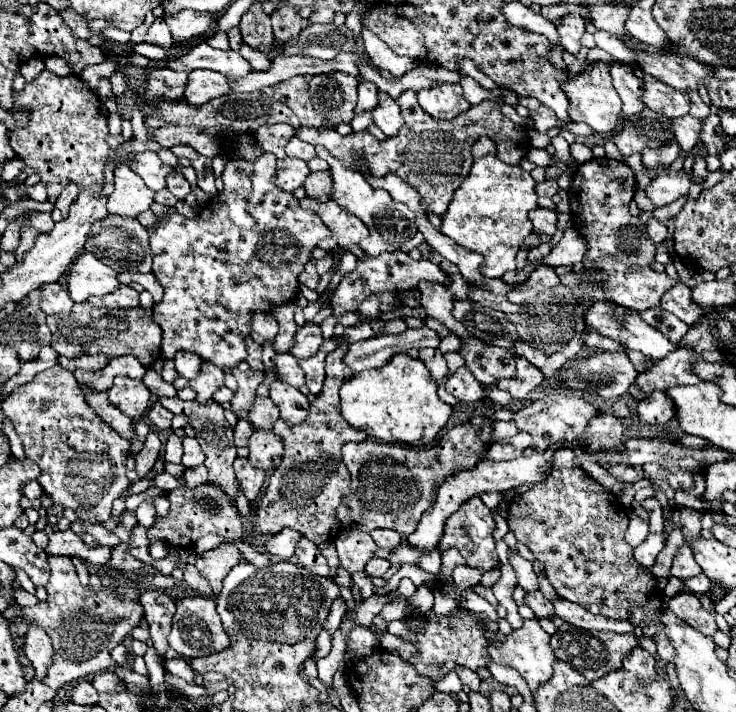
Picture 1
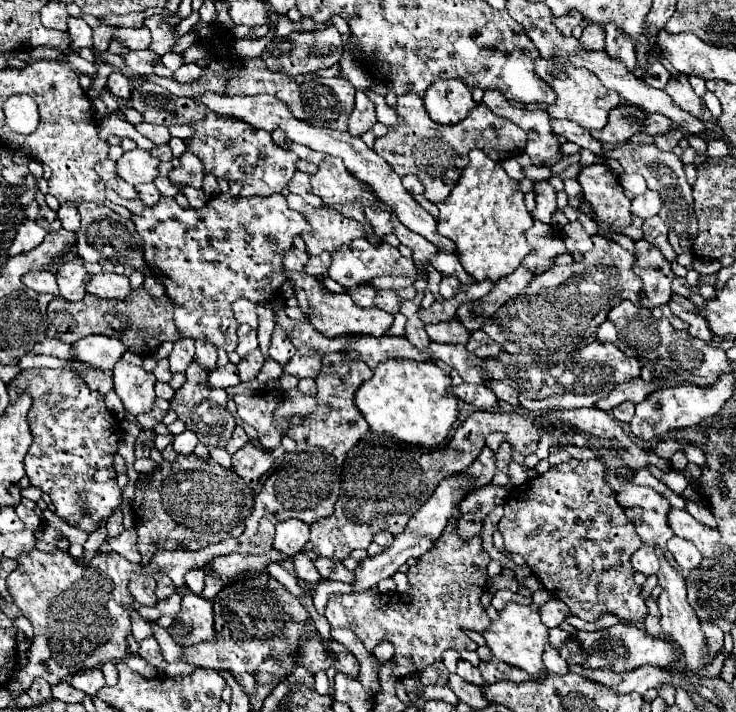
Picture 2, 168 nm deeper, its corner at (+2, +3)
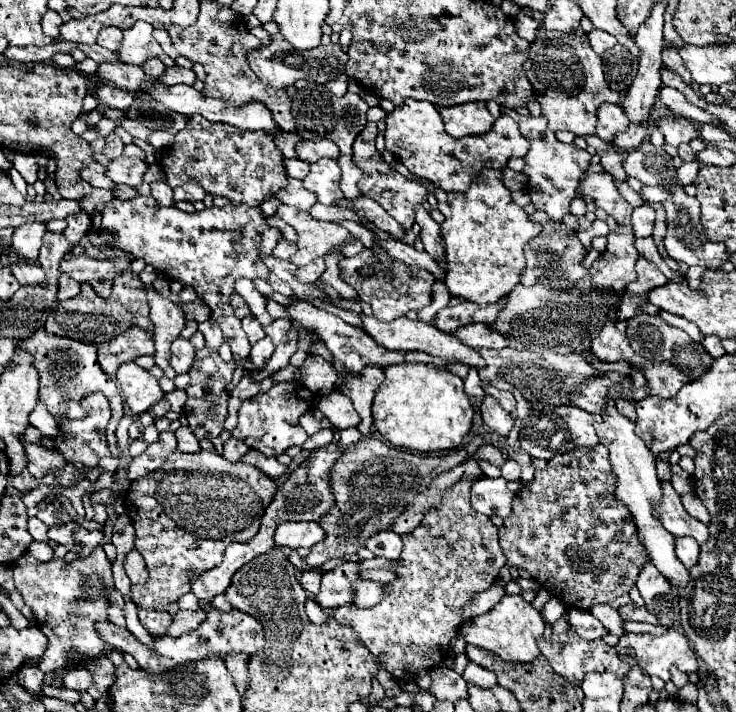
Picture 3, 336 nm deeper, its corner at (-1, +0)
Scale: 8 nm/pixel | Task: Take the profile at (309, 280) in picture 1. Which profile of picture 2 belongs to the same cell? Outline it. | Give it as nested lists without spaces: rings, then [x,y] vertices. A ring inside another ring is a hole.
[[[292,248],[292,250],[284,250],[284,252],[282,252],[282,264],[284,264],[284,268],[288,268],[288,270],[298,270],[298,272],[302,272],[306,262],[308,262],[308,254],[302,252],[302,250]]]

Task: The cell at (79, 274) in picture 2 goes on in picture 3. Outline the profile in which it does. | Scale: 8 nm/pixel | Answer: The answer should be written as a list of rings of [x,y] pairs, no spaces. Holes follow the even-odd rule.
[[[61,273],[61,277],[59,277],[59,293],[57,293],[57,299],[71,299],[71,297],[75,297],[75,295],[79,295],[81,293],[81,285],[77,283],[77,281],[73,281],[73,279],[69,279],[69,275],[65,275],[65,273]]]

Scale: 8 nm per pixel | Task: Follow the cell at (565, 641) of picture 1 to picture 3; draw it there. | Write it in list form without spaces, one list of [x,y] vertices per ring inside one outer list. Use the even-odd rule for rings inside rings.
[[[667,629],[665,635],[661,637],[655,637],[655,635],[649,635],[649,633],[643,633],[643,635],[635,635],[635,633],[625,633],[619,637],[619,643],[615,645],[617,647],[617,655],[621,655],[621,661],[627,663],[629,667],[641,667],[641,671],[645,675],[657,675],[661,677],[663,681],[671,681],[671,673],[669,669],[675,665],[679,671],[683,673],[693,673],[699,669],[699,663],[697,663],[697,657],[693,653],[693,649],[689,647],[689,641],[685,635],[681,635],[679,631],[675,629]]]

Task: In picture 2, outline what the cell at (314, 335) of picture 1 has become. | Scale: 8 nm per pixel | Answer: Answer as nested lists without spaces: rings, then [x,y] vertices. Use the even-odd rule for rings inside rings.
[[[286,270],[286,278],[290,278],[290,282],[294,284],[296,300],[298,300],[302,314],[310,320],[310,324],[318,332],[322,332],[328,338],[336,338],[342,334],[354,334],[354,332],[362,332],[362,334],[370,334],[370,336],[380,338],[380,336],[386,336],[388,330],[392,328],[394,314],[386,314],[378,308],[360,308],[354,304],[354,300],[346,292],[334,294],[314,276],[308,276],[304,272],[288,272]]]

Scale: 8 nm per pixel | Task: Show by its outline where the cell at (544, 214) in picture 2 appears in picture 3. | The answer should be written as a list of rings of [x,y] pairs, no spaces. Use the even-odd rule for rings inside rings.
[[[501,105],[501,115],[509,115],[511,119],[517,121],[519,131],[523,137],[527,137],[531,141],[531,149],[525,155],[525,169],[523,173],[529,179],[529,197],[531,203],[545,211],[553,221],[561,221],[565,213],[569,213],[569,201],[575,197],[575,187],[581,181],[581,175],[585,173],[585,167],[589,165],[591,155],[585,149],[575,147],[573,143],[561,143],[553,131],[549,131],[547,127],[547,119],[545,117],[523,117],[519,115],[515,109],[509,109],[505,105]]]

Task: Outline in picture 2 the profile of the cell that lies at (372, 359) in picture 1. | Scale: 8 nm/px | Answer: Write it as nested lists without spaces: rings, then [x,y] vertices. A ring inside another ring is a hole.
[[[456,318],[440,324],[426,324],[426,332],[432,342],[440,344],[466,344],[470,338],[470,330]]]

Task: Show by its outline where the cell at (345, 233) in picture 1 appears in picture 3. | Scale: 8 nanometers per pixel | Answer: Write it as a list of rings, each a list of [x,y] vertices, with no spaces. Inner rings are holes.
[[[277,207],[277,217],[287,221],[299,235],[299,251],[289,259],[297,267],[311,263],[315,257],[339,251],[345,243],[357,241],[341,223],[325,223],[313,219],[309,213],[301,213],[295,207]]]

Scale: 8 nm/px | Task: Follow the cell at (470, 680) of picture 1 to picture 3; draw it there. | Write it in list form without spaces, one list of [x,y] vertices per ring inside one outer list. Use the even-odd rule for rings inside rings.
[[[467,663],[465,671],[463,671],[463,679],[465,679],[467,683],[473,683],[473,685],[483,687],[483,689],[489,689],[489,687],[497,685],[495,675],[493,675],[491,671],[487,671],[487,669],[475,665],[475,663]]]

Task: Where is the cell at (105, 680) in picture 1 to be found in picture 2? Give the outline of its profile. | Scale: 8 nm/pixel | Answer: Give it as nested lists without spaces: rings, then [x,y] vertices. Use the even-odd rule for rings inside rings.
[[[92,668],[92,670],[86,670],[86,672],[78,674],[78,676],[72,676],[72,678],[70,678],[70,684],[72,684],[74,688],[86,692],[88,696],[96,696],[96,692],[98,692],[106,682],[104,682],[102,670]]]

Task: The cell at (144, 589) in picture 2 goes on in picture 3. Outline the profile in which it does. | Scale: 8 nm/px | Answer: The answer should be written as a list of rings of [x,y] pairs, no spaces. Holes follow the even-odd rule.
[[[131,549],[131,551],[127,553],[125,571],[127,571],[127,577],[131,579],[133,585],[141,585],[141,583],[145,583],[145,579],[149,577],[149,575],[147,575],[145,561],[143,561],[143,557],[139,555],[137,549]]]

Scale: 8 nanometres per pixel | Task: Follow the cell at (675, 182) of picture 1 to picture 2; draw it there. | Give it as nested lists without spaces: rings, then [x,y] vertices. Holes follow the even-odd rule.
[[[646,190],[642,196],[636,196],[632,200],[632,214],[636,214],[642,220],[656,216],[658,210],[660,210],[660,200],[654,190]]]

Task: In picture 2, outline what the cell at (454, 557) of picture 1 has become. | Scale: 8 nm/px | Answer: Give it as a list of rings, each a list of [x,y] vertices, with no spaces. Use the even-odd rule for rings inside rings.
[[[456,506],[454,514],[448,520],[448,526],[442,530],[440,538],[434,542],[426,556],[418,558],[416,566],[410,566],[410,590],[380,594],[380,592],[360,592],[360,594],[332,594],[324,616],[332,628],[348,628],[358,634],[364,642],[368,654],[374,646],[388,640],[394,646],[394,676],[404,678],[408,674],[422,672],[432,662],[438,662],[442,652],[454,648],[458,653],[476,651],[478,645],[460,626],[472,626],[476,632],[482,632],[490,626],[490,618],[480,604],[484,588],[478,582],[488,582],[486,566],[488,552],[482,550],[482,538],[474,536],[462,540],[456,530],[456,522],[462,512]]]

